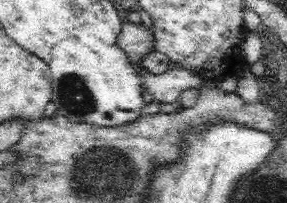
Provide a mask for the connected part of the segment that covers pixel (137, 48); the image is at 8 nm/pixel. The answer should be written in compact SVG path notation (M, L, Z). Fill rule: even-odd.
M125 19L119 33L119 48L127 53L131 64L137 63L151 52L154 47L154 34L149 27L135 25Z

